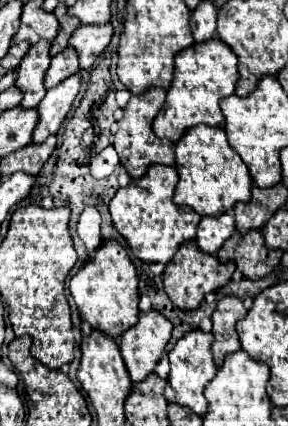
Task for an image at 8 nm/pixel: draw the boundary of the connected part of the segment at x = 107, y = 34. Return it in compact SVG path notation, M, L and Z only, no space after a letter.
M81 24L69 38L69 46L73 46L79 54L79 64L83 70L95 62L95 58L109 46L113 36L111 24L105 26L85 26Z

